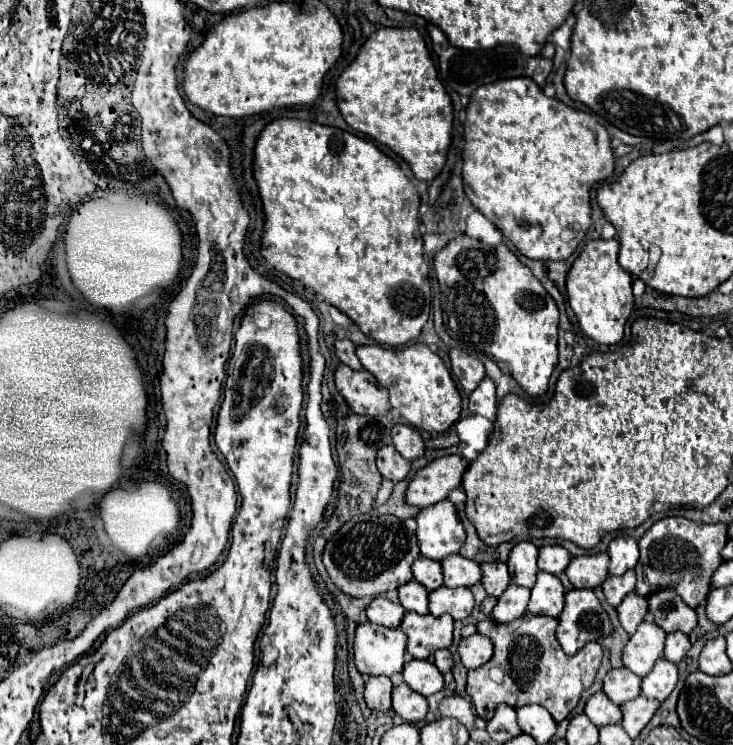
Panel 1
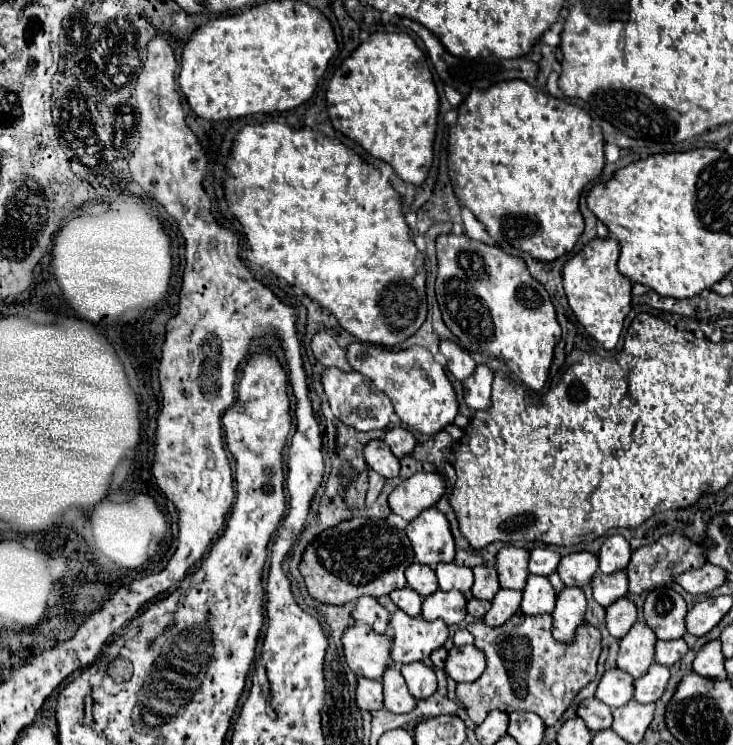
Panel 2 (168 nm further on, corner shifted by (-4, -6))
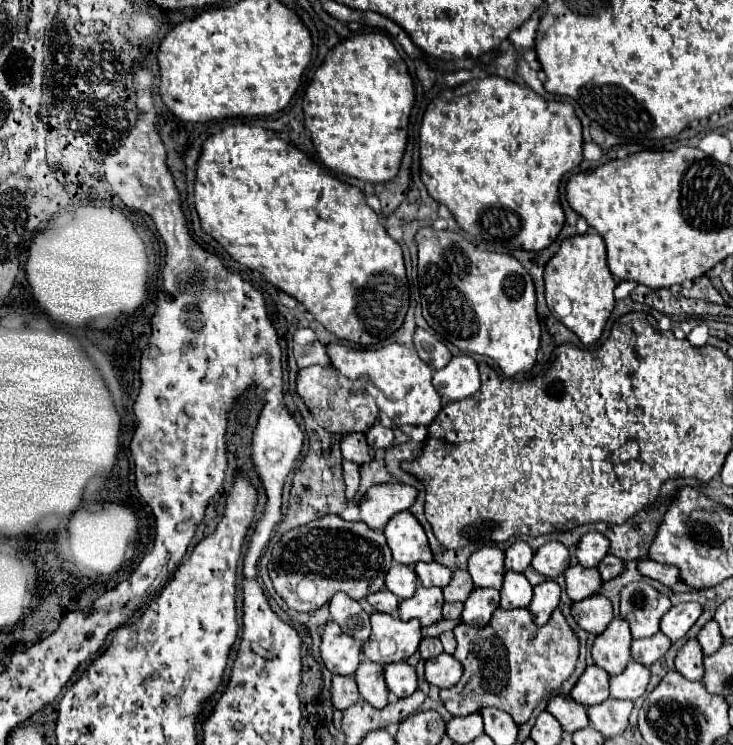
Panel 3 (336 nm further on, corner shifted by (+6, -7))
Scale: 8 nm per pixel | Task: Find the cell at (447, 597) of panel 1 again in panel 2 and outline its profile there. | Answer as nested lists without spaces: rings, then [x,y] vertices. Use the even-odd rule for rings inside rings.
[[[438,589],[422,603],[422,617],[428,621],[444,619],[446,625],[456,625],[456,623],[462,623],[466,615],[468,615],[466,597],[456,589],[448,593]]]

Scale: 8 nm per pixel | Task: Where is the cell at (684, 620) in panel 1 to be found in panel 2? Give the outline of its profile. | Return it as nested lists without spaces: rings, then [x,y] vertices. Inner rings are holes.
[[[670,587],[652,589],[644,603],[644,619],[658,639],[682,639],[686,613],[686,601]]]

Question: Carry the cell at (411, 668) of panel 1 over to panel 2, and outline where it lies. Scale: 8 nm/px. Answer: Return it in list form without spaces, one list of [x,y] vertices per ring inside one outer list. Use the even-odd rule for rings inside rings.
[[[424,663],[402,665],[402,677],[406,679],[406,685],[408,685],[410,693],[416,699],[432,697],[432,693],[436,693],[436,689],[438,689],[438,681],[436,681],[434,669],[426,667]]]

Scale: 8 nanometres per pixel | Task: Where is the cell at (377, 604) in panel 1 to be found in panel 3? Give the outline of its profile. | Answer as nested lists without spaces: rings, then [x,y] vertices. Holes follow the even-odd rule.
[[[338,592],[330,598],[328,606],[334,622],[342,628],[344,634],[360,642],[370,638],[370,616],[362,610],[356,600],[348,598],[344,592]]]

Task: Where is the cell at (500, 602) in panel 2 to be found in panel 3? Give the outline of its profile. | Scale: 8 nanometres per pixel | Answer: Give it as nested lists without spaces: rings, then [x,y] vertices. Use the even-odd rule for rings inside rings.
[[[474,588],[470,592],[470,598],[464,602],[462,610],[462,622],[470,626],[486,626],[490,622],[492,612],[500,604],[500,592],[494,588]]]

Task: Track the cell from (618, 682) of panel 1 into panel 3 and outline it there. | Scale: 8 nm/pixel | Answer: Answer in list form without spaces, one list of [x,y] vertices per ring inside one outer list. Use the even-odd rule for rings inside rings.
[[[588,666],[584,674],[578,678],[576,686],[570,690],[570,696],[582,706],[592,706],[604,702],[610,696],[608,690],[608,674],[598,666]]]

